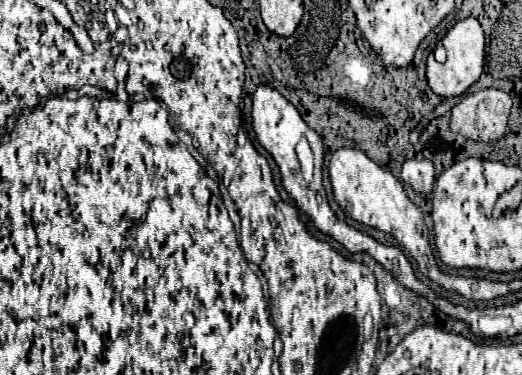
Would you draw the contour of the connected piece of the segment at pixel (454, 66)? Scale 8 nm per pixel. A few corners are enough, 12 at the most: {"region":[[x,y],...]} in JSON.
{"region":[[475,17],[445,37],[447,61],[427,63],[439,97],[463,95],[483,73],[485,35]]}

